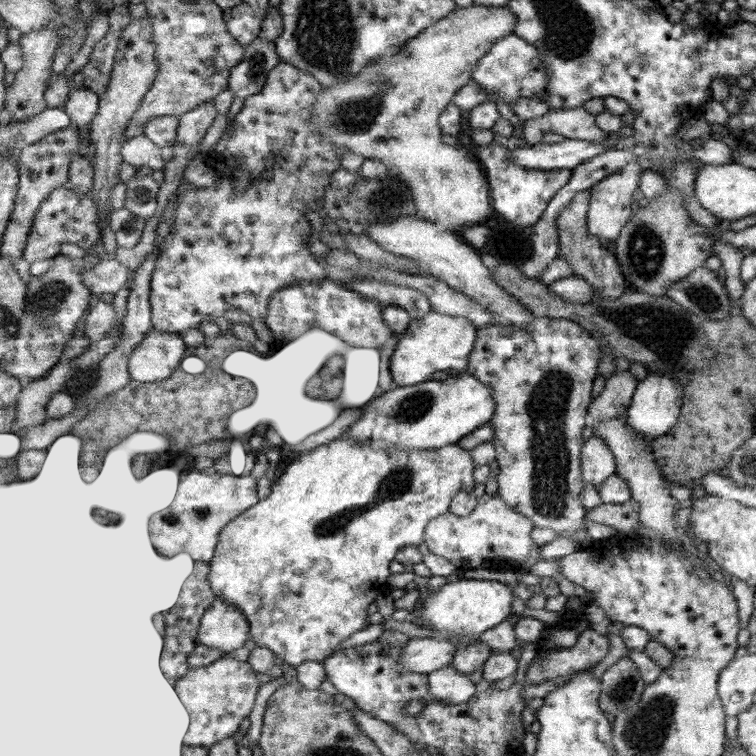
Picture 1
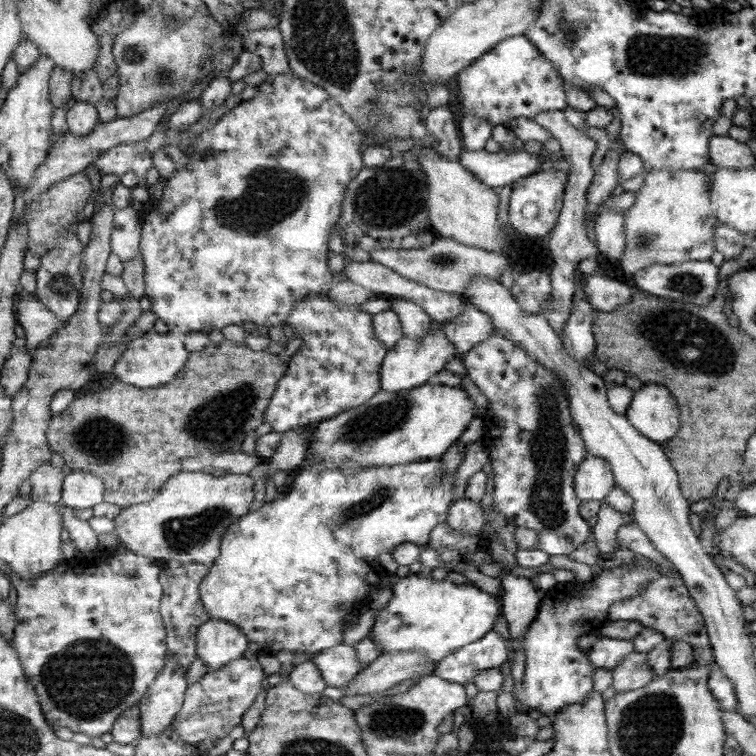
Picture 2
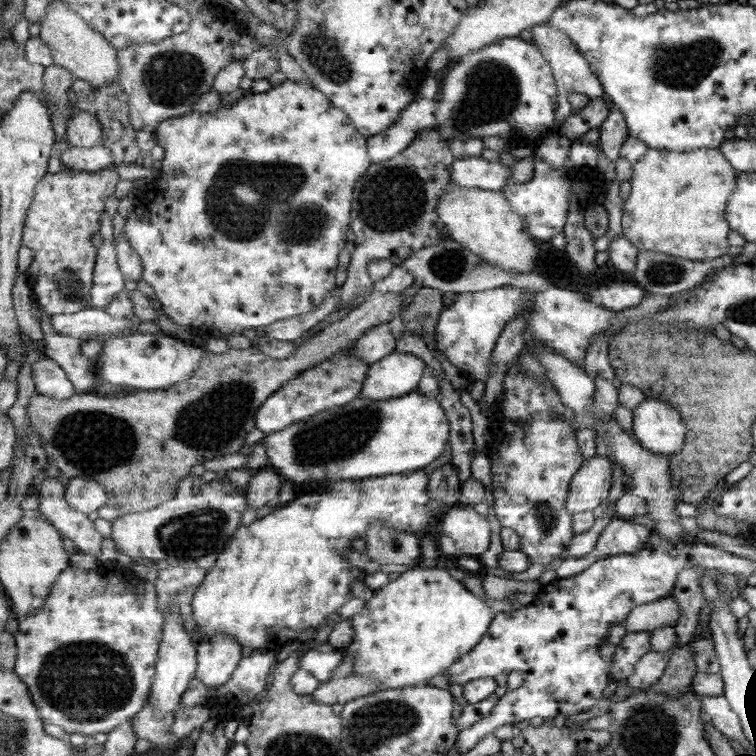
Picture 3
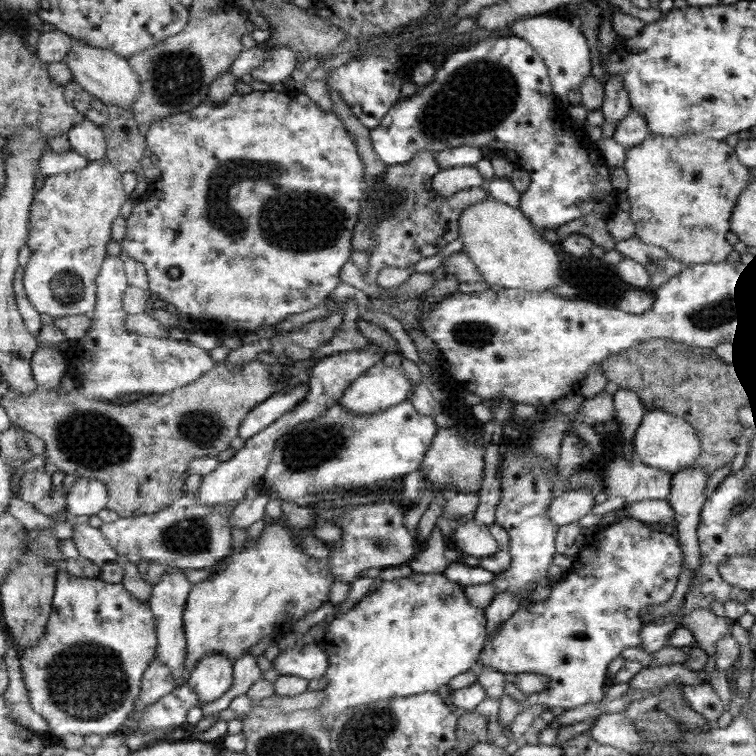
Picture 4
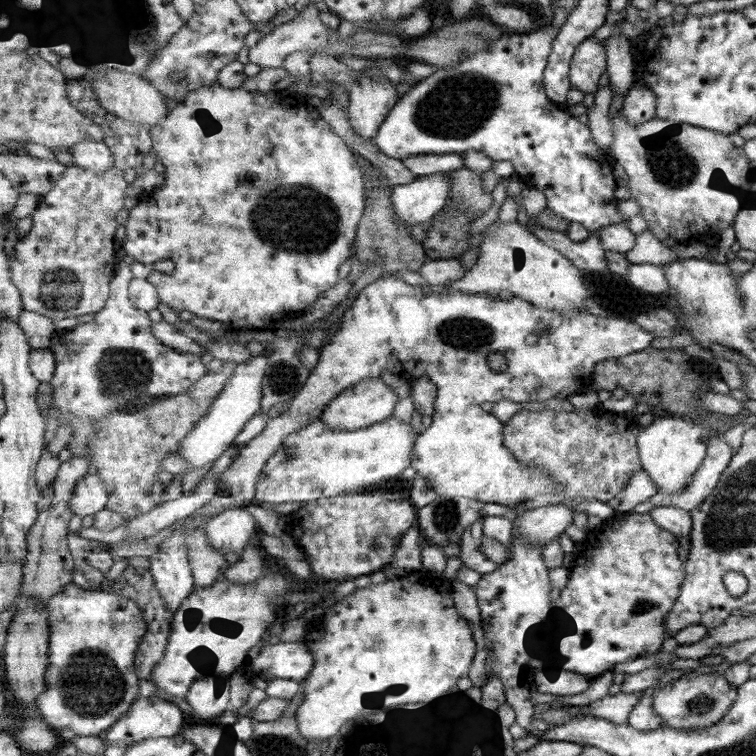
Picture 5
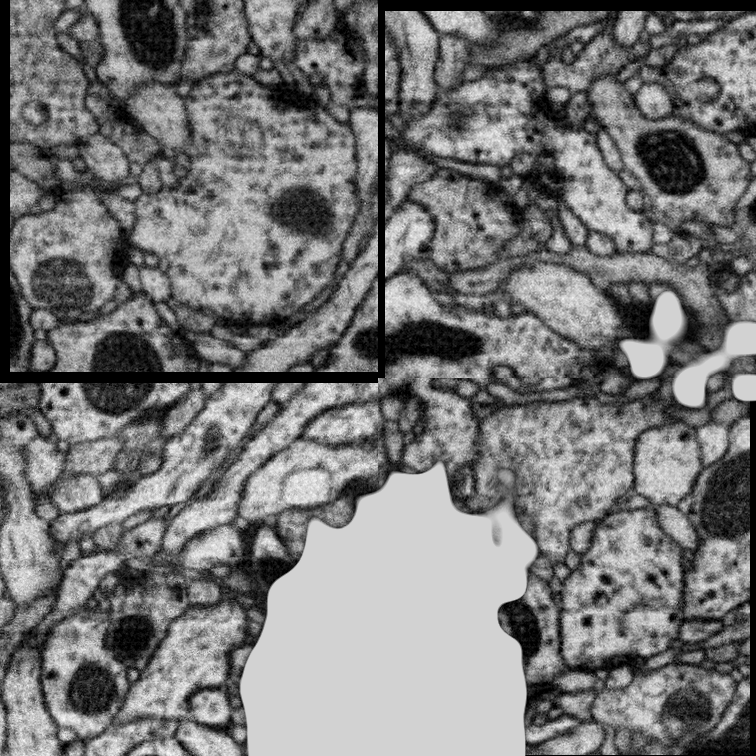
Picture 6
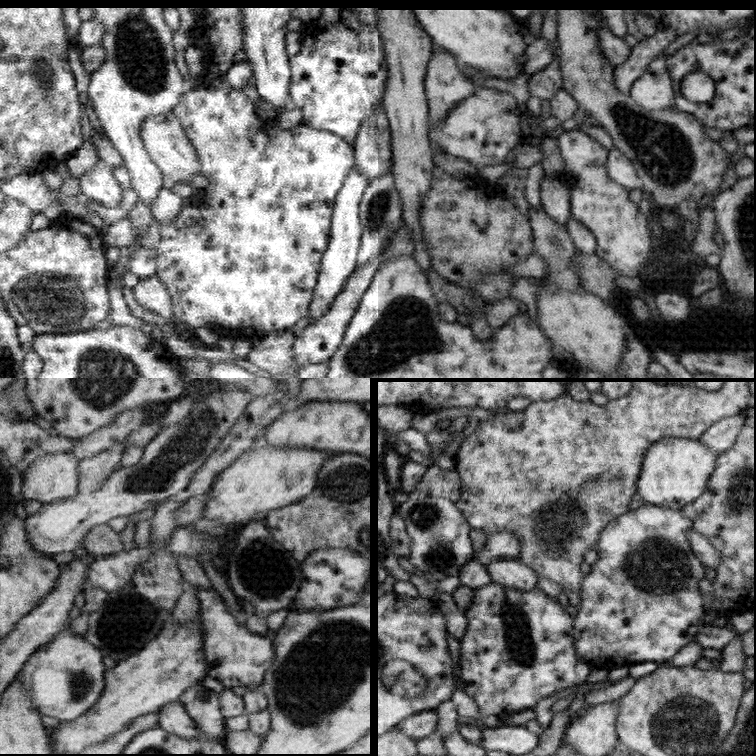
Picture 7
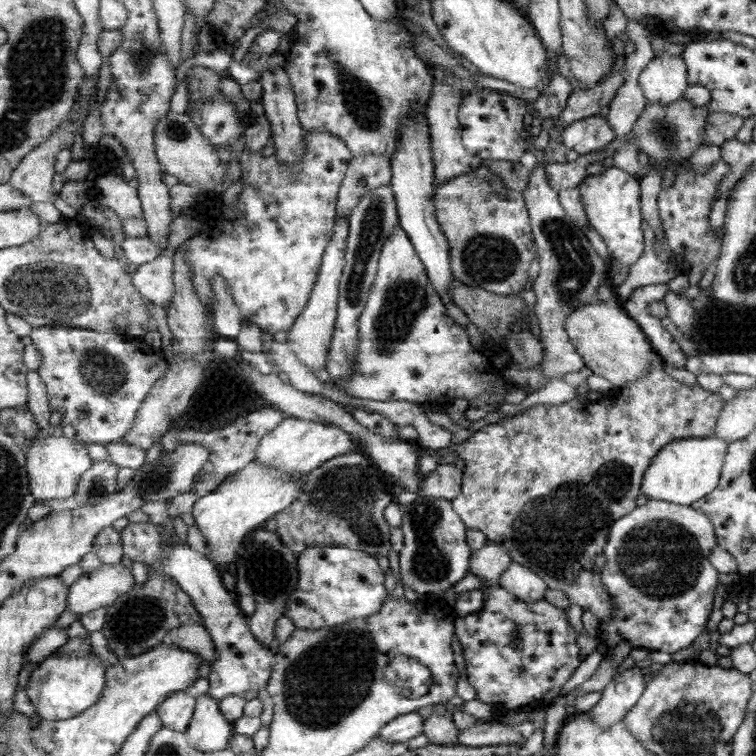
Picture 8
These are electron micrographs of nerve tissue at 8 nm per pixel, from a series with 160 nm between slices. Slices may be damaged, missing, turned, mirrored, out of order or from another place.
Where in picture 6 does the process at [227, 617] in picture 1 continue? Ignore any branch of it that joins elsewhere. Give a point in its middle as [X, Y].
[212, 706]

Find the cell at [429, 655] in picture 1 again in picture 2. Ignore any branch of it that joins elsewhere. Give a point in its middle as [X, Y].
[390, 670]

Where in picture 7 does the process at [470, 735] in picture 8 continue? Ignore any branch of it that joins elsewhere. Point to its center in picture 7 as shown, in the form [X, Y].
[516, 740]

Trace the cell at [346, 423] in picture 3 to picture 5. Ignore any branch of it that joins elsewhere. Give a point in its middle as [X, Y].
[317, 463]

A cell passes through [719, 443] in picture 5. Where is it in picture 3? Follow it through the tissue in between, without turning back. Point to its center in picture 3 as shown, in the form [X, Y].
[689, 594]

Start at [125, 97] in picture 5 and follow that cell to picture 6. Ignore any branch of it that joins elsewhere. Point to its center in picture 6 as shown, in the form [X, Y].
[165, 114]

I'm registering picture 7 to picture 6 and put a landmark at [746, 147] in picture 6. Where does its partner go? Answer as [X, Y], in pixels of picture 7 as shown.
[738, 147]

